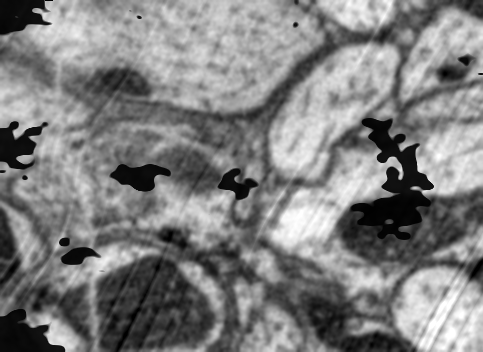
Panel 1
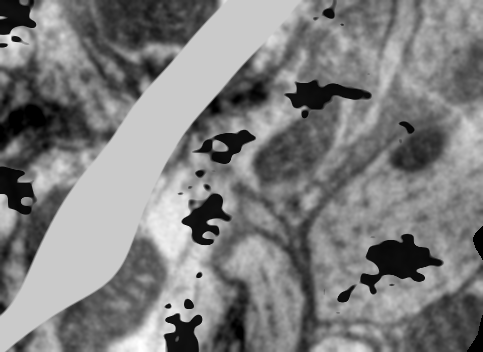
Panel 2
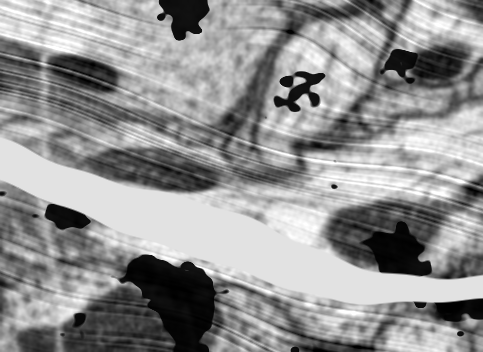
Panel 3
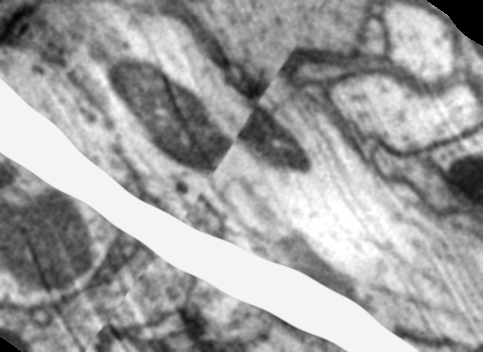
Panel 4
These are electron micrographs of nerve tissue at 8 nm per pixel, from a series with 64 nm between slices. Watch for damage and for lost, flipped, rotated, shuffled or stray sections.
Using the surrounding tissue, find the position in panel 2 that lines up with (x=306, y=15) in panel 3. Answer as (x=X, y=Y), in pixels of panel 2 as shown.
(x=314, y=331)

